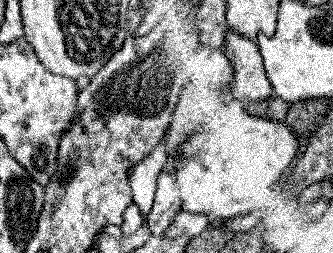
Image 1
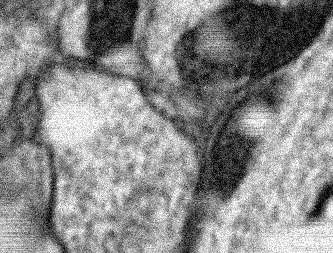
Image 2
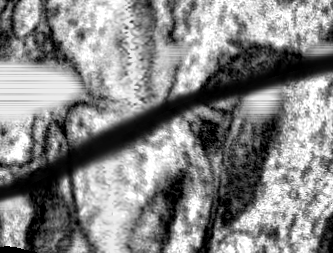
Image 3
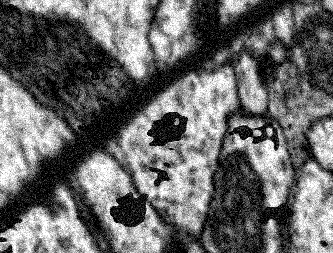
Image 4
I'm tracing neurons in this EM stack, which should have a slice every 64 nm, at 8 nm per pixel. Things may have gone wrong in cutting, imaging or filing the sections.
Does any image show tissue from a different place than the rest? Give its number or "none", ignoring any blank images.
1

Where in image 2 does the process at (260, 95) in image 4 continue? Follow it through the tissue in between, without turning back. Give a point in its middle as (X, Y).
(28, 116)

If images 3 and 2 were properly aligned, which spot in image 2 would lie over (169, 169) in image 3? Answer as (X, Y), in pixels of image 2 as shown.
(156, 168)

